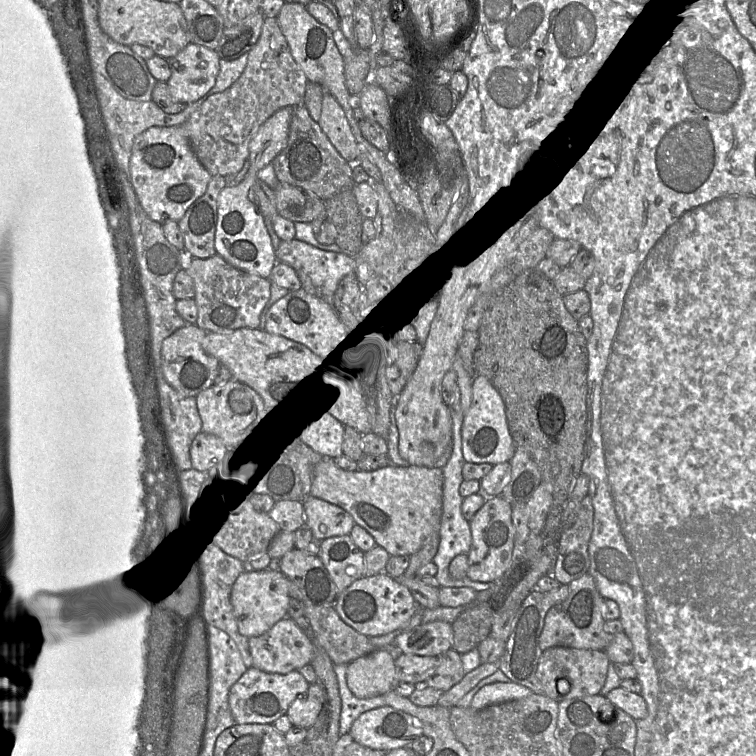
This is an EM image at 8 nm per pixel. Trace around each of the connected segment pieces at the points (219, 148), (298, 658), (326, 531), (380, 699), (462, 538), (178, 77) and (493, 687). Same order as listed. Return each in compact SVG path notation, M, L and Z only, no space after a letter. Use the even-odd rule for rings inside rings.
M265 17L261 35L255 46L248 52L247 65L239 79L225 91L207 97L200 108L193 112L183 124L186 127L191 148L199 162L212 176L237 174L249 158L249 144L259 127L279 109L304 104L308 82L305 73L290 52L277 18Z
M291 617L279 620L263 634L250 637L248 642L253 666L269 673L286 674L298 670L311 664L314 657L315 644L311 635L301 629Z
M308 495L302 503L305 526L319 541L329 537L349 535L356 524L347 511L330 502Z
M348 664L334 665L334 671L338 682L339 693L341 697L341 715L340 715L340 736L347 734L353 722L364 712L386 706L384 695L371 698L358 698L349 689L346 681L346 672Z
M454 409L451 412L452 417L452 453L447 464L442 468L443 471L443 489L442 489L442 517L439 524L440 543L438 551L433 558L433 562L437 565L438 579L442 587L469 587L477 592L488 590L492 583L477 582L464 577L461 579L452 578L449 574L449 564L459 554L468 554L471 548L472 537L470 522L466 520L461 511L463 497L459 492L461 483L464 481L462 475L463 464L466 462L462 451L462 425L465 414L461 410Z
M189 43L167 61L171 69L167 84L175 100L195 102L215 85L220 69L220 58L215 50Z
M495 682L479 689L474 695L470 707L483 709L490 705L518 700L531 693L529 688L514 682Z

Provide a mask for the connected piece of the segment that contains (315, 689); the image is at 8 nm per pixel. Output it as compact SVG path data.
M311 683L307 692L297 697L287 710L292 725L310 728L316 721L324 702L324 693L318 683Z

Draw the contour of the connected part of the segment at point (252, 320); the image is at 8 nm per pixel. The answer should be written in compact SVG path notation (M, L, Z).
M216 254L210 258L192 258L186 270L194 282L194 300L198 308L195 325L207 332L224 333L239 328L259 328L261 313L270 299L271 281L240 270Z

